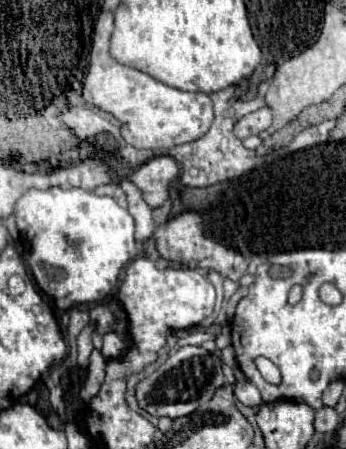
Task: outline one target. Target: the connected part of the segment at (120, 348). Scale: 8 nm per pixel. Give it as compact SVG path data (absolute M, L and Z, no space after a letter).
M107 333L103 337L101 353L105 355L105 359L117 359L123 355L123 351L125 351L125 343L123 343L123 339L117 337L117 333Z

